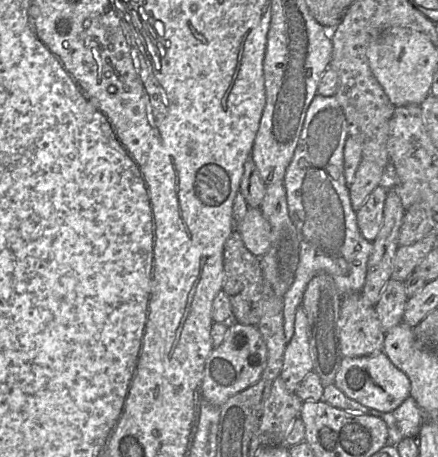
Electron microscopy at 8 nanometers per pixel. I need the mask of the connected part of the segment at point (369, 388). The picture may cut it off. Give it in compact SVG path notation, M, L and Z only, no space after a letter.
M383 351L363 357L343 357L334 384L352 400L381 412L398 408L410 396L411 388L408 376Z

